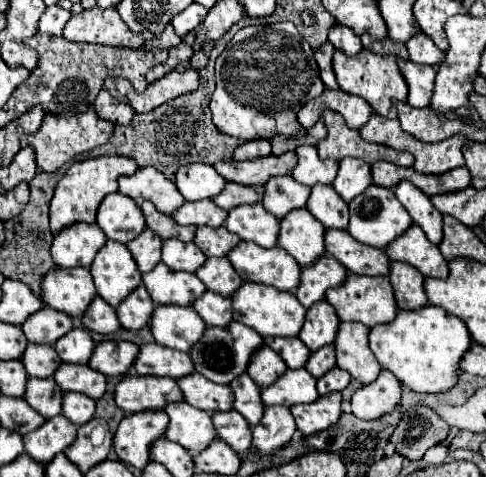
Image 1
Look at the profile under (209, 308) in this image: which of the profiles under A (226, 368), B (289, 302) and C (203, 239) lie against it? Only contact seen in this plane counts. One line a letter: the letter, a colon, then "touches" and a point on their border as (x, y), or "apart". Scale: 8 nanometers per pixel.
A: touches (219, 325)
B: touches (232, 308)
C: apart

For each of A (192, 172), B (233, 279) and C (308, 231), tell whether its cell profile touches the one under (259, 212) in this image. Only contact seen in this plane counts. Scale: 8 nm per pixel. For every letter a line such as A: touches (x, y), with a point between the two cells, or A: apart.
A: apart
B: apart
C: touches (278, 232)

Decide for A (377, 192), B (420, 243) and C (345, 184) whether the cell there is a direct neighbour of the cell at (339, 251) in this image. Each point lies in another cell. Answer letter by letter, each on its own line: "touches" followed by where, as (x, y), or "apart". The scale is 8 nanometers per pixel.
A: touches (362, 242)
B: touches (387, 256)
C: apart

